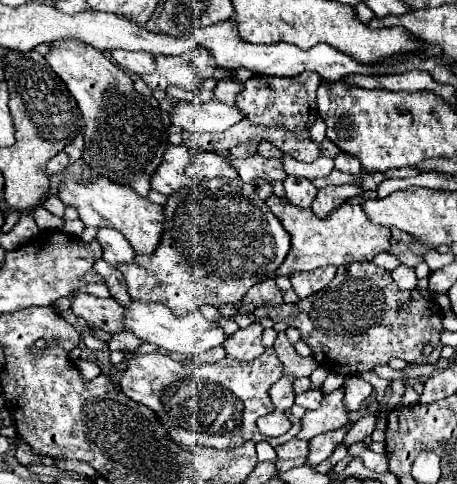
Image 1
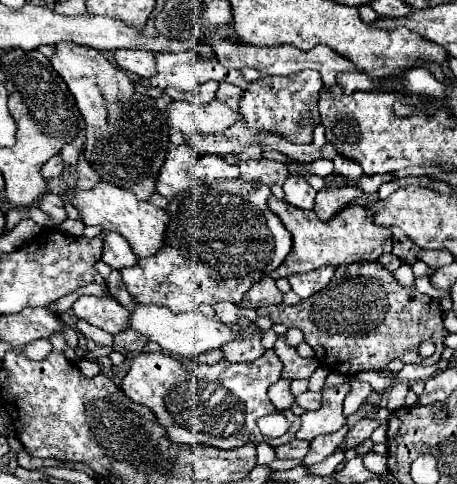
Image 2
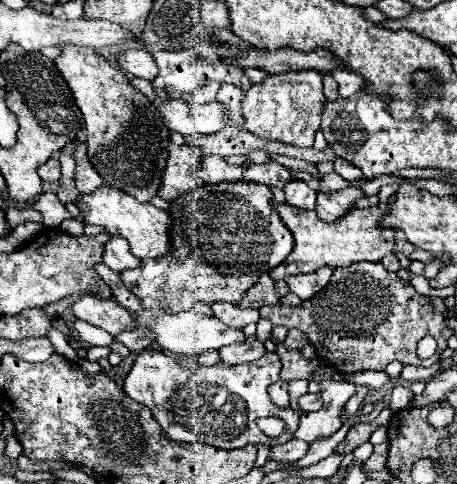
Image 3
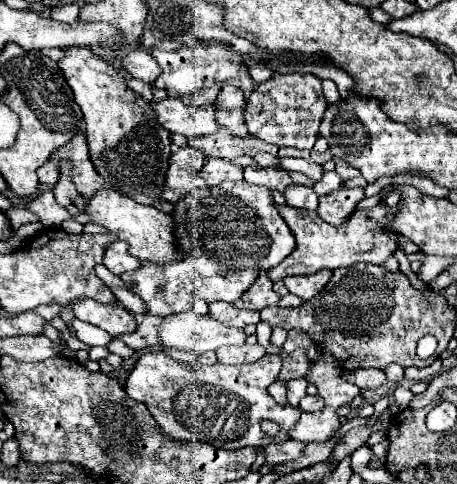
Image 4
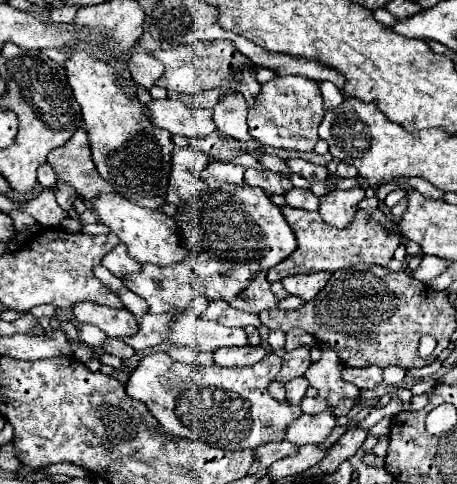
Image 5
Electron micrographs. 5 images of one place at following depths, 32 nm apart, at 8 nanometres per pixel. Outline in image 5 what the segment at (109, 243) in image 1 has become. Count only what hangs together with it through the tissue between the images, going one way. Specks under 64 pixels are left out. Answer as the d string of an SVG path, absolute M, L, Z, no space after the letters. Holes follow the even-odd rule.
M120 242L118 246L114 246L106 256L104 256L104 260L102 260L102 266L104 268L108 268L112 274L116 274L118 278L122 278L124 274L128 274L128 272L138 272L142 266L140 266L140 262L136 262L136 260L132 260L130 256L128 256L128 252L126 252L126 246Z

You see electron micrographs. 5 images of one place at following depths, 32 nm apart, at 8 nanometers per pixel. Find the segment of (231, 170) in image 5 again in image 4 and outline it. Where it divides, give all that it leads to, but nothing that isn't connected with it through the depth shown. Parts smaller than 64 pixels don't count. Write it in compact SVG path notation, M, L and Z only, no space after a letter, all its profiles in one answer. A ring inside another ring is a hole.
M206 158L206 164L200 172L206 184L216 186L222 182L240 182L242 180L242 166L236 166L222 158Z

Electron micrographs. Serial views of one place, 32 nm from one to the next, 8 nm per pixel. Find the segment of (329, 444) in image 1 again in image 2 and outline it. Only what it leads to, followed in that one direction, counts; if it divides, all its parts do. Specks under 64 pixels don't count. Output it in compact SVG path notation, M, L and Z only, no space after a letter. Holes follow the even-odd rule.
M340 428L338 432L332 432L332 434L322 434L322 436L316 436L312 442L310 442L310 452L306 454L304 458L304 466L312 466L312 464L318 464L322 462L324 458L328 458L344 440L348 428Z

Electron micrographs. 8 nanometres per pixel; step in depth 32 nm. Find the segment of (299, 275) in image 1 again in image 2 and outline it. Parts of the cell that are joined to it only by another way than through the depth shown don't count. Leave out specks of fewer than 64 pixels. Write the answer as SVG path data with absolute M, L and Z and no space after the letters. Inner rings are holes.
M318 268L318 270L312 270L312 272L304 272L304 274L294 274L294 276L288 276L290 280L290 286L292 290L300 296L300 298L308 298L312 294L316 294L318 290L322 290L334 276L334 270L336 268Z

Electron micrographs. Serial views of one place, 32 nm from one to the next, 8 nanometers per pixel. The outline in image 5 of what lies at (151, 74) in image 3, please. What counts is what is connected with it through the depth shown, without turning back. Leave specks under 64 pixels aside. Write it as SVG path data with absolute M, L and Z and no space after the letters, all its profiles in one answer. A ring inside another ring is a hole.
M142 50L132 52L132 54L128 56L128 60L126 60L126 66L128 66L132 78L134 78L136 82L140 82L142 86L146 86L146 88L152 88L154 82L156 82L156 80L162 76L162 72L164 72L164 66L162 66L152 54L142 52Z

